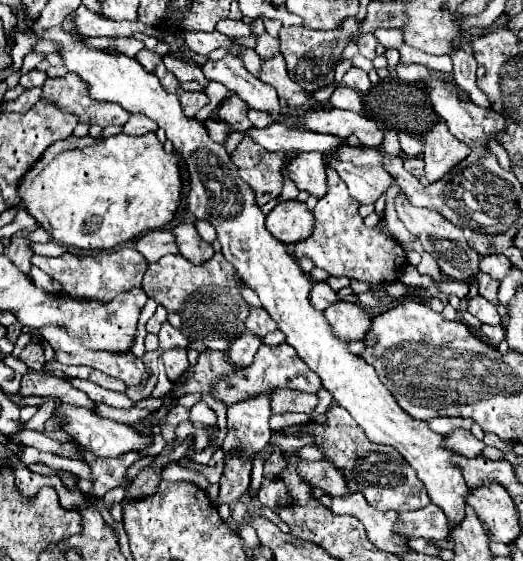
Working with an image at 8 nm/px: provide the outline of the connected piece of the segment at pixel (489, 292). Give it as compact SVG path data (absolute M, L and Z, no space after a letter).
M478 272L476 274L476 282L478 282L478 292L482 298L486 300L492 300L492 304L500 304L498 300L498 280L494 280L492 276L484 274L484 272Z

